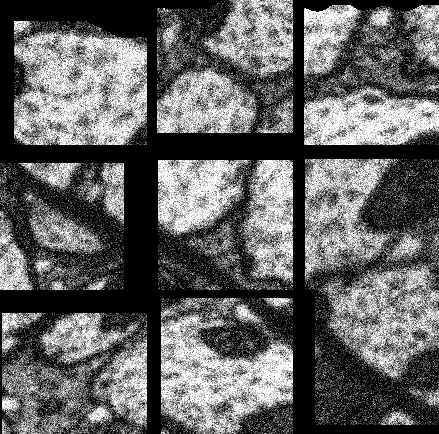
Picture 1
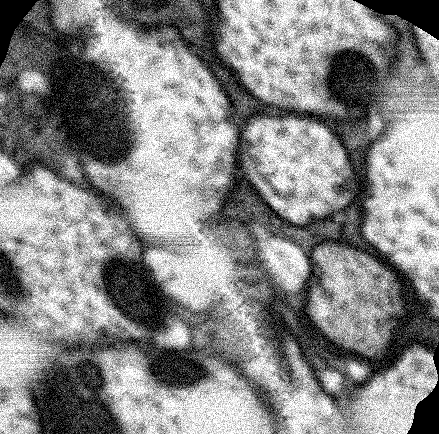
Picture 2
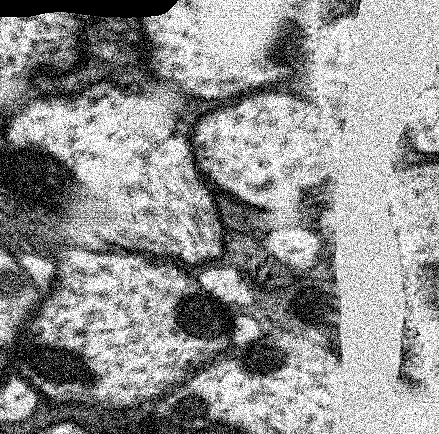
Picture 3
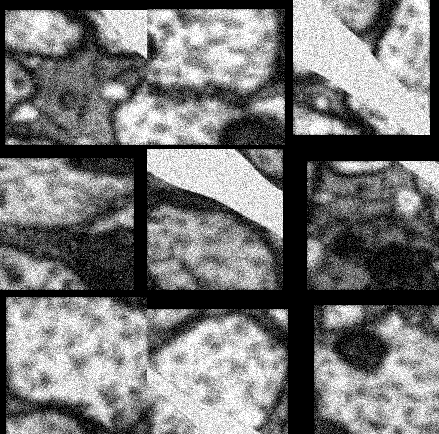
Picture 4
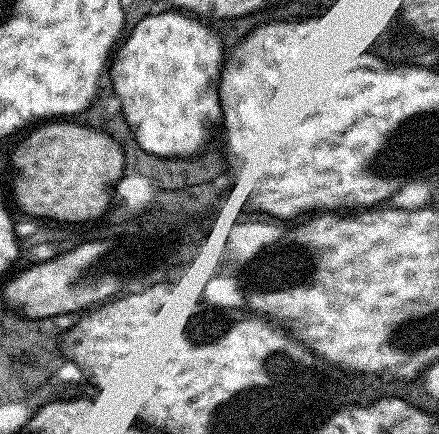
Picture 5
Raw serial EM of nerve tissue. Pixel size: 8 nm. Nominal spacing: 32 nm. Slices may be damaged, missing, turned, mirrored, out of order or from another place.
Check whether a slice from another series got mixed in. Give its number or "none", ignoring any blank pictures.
none

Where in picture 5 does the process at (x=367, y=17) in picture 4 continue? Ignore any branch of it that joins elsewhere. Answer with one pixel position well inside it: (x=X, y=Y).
(x=63, y=171)

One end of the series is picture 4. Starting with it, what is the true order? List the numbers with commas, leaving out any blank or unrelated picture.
4, 5, 1, 3, 2

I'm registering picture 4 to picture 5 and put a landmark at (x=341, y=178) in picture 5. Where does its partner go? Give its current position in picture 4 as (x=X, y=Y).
(x=186, y=58)

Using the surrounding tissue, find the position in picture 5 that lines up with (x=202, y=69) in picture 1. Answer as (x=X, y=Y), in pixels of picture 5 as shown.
(x=158, y=16)

